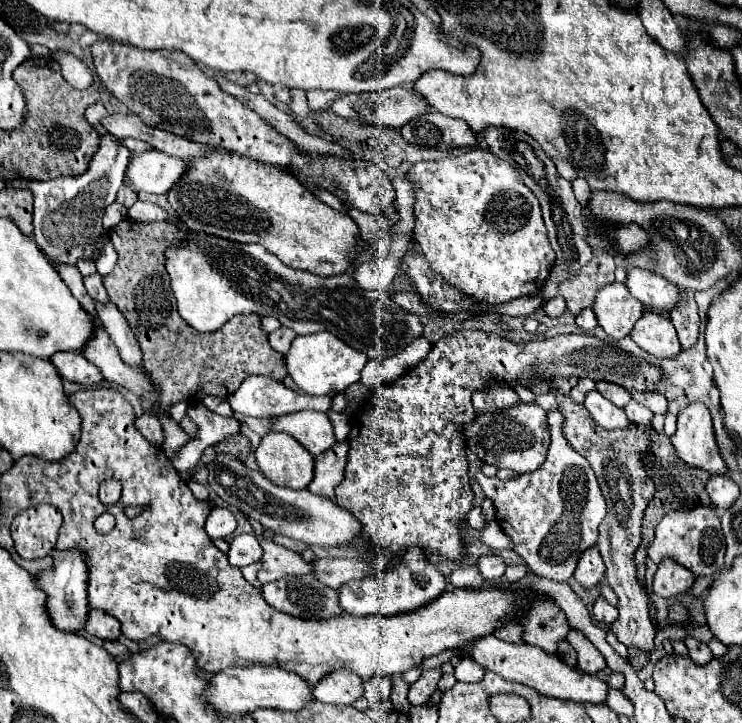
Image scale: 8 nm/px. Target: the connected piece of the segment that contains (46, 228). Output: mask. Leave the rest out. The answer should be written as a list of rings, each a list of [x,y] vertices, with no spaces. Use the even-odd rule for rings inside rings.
[[[107,134],[101,138],[101,146],[95,152],[89,168],[81,176],[59,176],[57,180],[37,182],[37,180],[13,180],[7,182],[11,188],[29,188],[35,196],[33,208],[33,226],[37,246],[47,254],[49,262],[57,266],[57,262],[69,262],[69,266],[77,266],[81,258],[93,260],[95,244],[101,236],[101,218],[109,204],[115,202],[115,194],[123,184],[123,172],[129,164],[131,152],[119,144],[119,138]]]

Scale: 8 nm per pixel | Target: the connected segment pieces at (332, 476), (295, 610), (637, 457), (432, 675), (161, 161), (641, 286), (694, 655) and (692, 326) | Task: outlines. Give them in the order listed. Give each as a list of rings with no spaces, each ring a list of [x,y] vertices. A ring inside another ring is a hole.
[[[337,442],[333,448],[329,448],[327,452],[315,458],[315,478],[307,486],[313,494],[327,496],[331,500],[335,498],[335,488],[341,484],[345,472],[347,452],[349,452],[349,444]]]
[[[311,574],[289,576],[261,588],[269,606],[297,618],[333,618],[343,610],[337,604],[337,590],[315,582]]]
[[[541,378],[541,382],[549,386],[549,394],[553,394],[557,400],[559,412],[563,416],[565,440],[573,446],[575,452],[579,452],[583,458],[589,460],[607,502],[607,516],[599,526],[597,548],[607,566],[605,572],[607,584],[613,588],[613,592],[619,598],[619,618],[617,622],[611,624],[611,632],[617,636],[619,642],[627,646],[637,646],[641,650],[653,652],[655,626],[649,620],[647,592],[637,578],[637,566],[635,566],[635,552],[641,546],[641,522],[655,494],[655,482],[645,472],[645,464],[643,464],[643,458],[649,452],[649,438],[653,434],[653,428],[631,424],[627,428],[605,430],[593,422],[591,414],[583,408],[583,404],[577,404],[571,400],[569,394],[559,392],[551,378]]]
[[[439,670],[423,672],[421,678],[415,684],[411,684],[411,688],[409,688],[409,704],[411,706],[425,706],[425,704],[429,704],[433,692],[437,690],[437,680],[439,678],[441,678]]]
[[[159,150],[133,154],[133,162],[127,168],[131,184],[139,192],[167,194],[189,172],[189,162],[183,158],[167,156]]]
[[[629,270],[625,286],[629,292],[645,304],[645,308],[653,308],[657,312],[669,312],[679,300],[679,288],[665,278],[651,274],[649,270]]]
[[[687,636],[687,638],[685,638],[685,644],[687,644],[687,648],[689,648],[689,656],[691,656],[693,662],[697,662],[697,664],[707,664],[707,662],[711,662],[713,654],[711,654],[711,650],[709,650],[709,646],[707,646],[705,642],[701,642],[701,640],[693,638],[693,636]]]
[[[685,292],[685,302],[677,306],[677,310],[669,312],[673,326],[677,328],[677,336],[683,348],[691,348],[697,342],[699,336],[699,316],[697,316],[697,304],[693,300],[691,292]]]

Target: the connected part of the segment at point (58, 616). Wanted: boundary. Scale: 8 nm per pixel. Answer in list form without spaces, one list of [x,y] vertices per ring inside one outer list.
[[[55,552],[53,554],[55,566],[53,570],[47,570],[43,574],[39,574],[37,584],[41,590],[47,592],[49,600],[47,600],[47,608],[49,608],[49,616],[53,618],[53,624],[59,630],[83,630],[85,622],[87,622],[87,566],[85,566],[85,558],[81,552]]]

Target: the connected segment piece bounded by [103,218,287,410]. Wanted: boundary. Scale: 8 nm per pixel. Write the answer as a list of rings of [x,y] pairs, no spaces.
[[[125,218],[109,230],[109,238],[117,252],[115,270],[103,278],[103,286],[111,302],[125,314],[143,352],[143,366],[159,392],[161,408],[179,402],[195,404],[203,396],[227,398],[251,374],[265,374],[277,382],[287,378],[285,358],[271,350],[267,336],[259,328],[259,316],[235,316],[217,332],[197,334],[189,324],[181,322],[175,298],[165,272],[165,248],[181,240],[169,222],[135,222]]]

